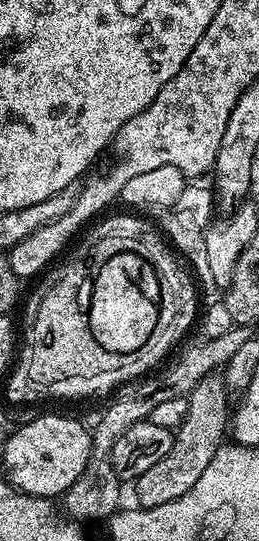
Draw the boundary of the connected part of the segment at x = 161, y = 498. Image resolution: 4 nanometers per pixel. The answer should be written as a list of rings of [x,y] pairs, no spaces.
[[[210,375],[201,381],[188,394],[187,415],[183,423],[175,430],[171,451],[155,463],[155,467],[143,471],[135,482],[137,488],[136,504],[143,509],[159,507],[162,503],[179,499],[191,487],[195,487],[195,482],[199,480],[199,475],[203,475],[207,463],[215,459],[215,451],[226,440],[225,424],[229,421],[229,397],[230,390],[225,387],[225,378],[221,375]]]

